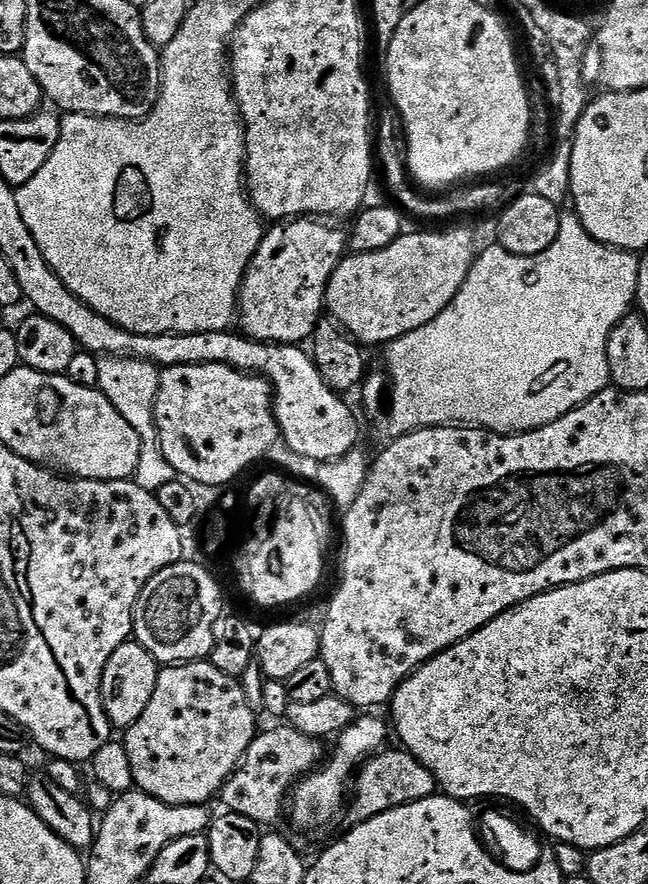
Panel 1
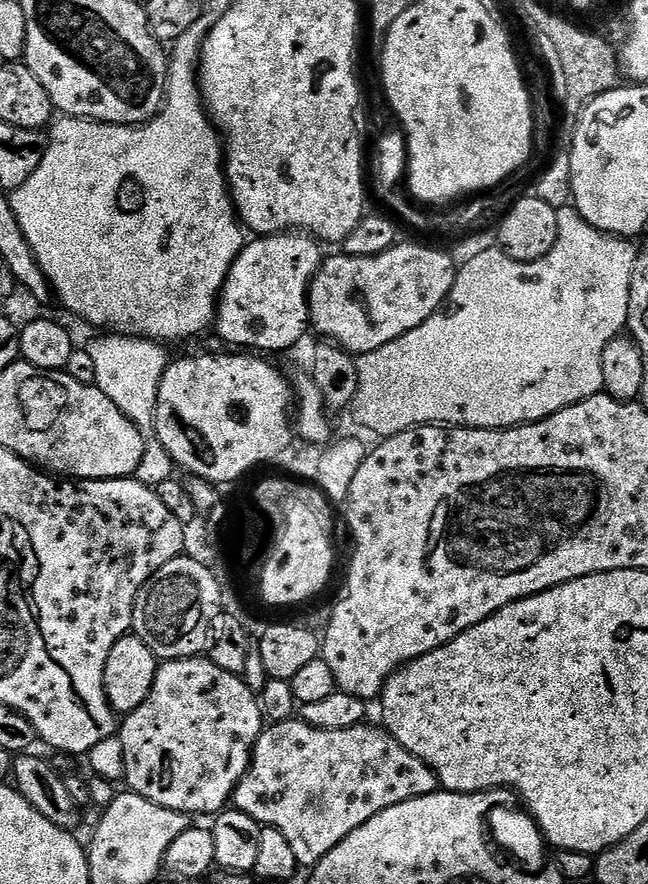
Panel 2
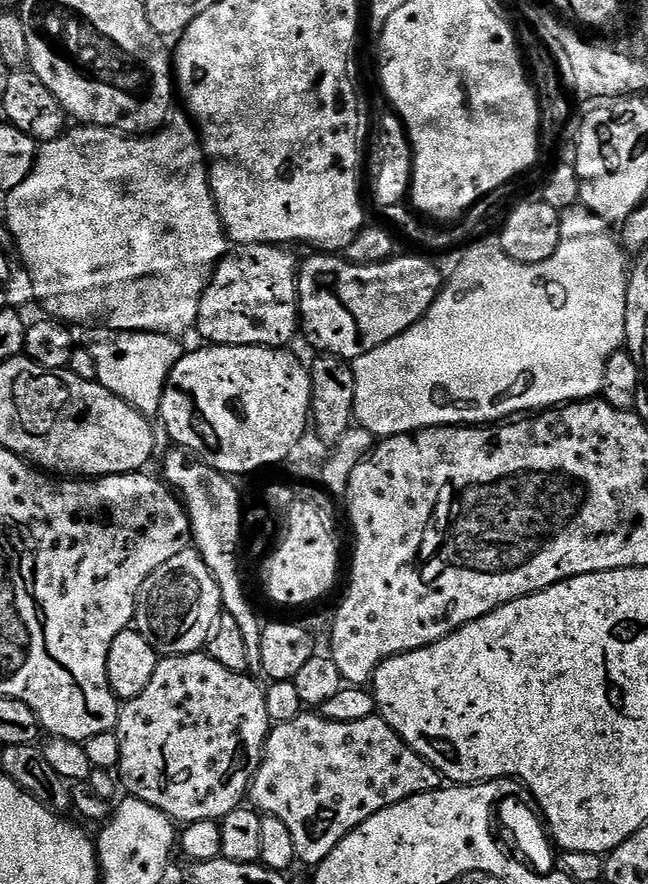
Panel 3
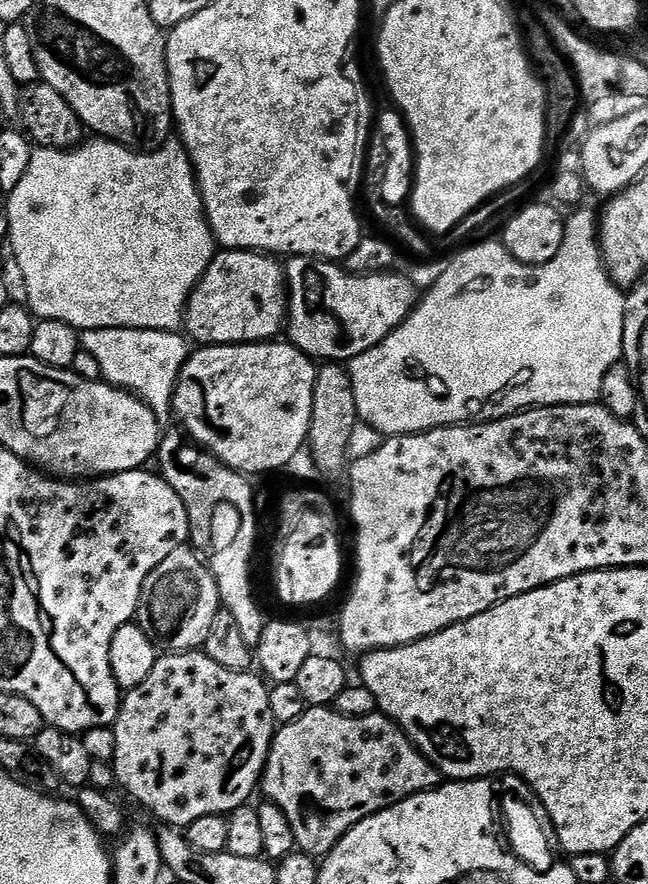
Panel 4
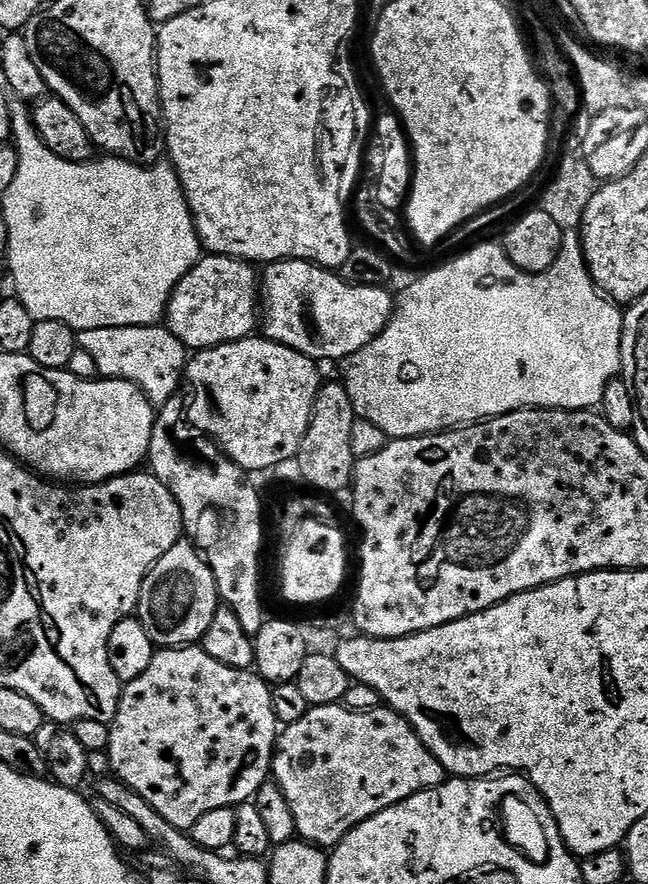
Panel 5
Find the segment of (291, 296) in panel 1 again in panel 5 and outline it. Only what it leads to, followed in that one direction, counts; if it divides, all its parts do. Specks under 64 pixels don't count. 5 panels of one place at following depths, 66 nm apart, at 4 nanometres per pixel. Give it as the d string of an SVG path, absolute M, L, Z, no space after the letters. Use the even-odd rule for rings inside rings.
M211 254L201 255L200 261L196 263L186 274L186 278L182 278L182 282L178 282L178 286L172 291L172 297L168 303L166 313L166 327L170 334L174 334L174 338L178 338L178 342L182 342L185 348L189 350L203 350L206 348L216 348L220 344L229 344L235 340L244 340L248 336L253 335L257 331L258 325L262 320L262 280L258 275L257 269L253 267L247 260L235 260L233 256L214 256Z

